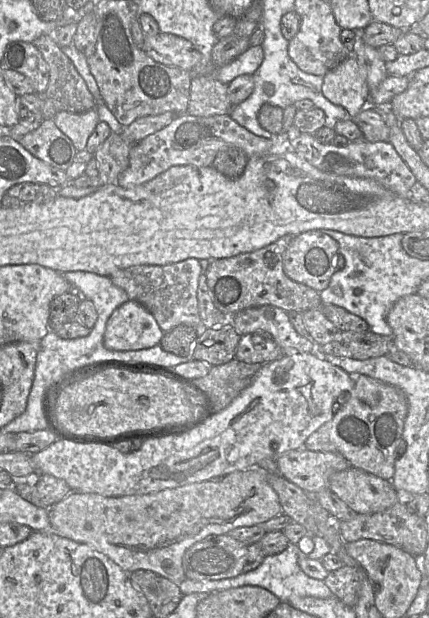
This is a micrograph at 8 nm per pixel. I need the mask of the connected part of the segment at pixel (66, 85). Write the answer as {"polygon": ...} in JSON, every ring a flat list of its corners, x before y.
{"polygon":[[42,35,33,44,41,52,49,68,49,83,43,96,56,110,85,113,96,109,98,102,85,80,50,36]]}

